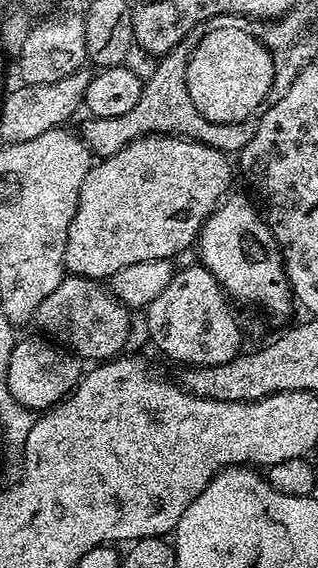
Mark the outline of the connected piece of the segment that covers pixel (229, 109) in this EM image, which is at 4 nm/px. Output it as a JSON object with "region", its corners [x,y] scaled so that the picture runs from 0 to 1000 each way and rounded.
{"region":[[[679,48],[632,63],[591,107],[588,164],[610,188],[619,188],[626,199],[664,215],[777,213],[833,183],[830,174],[840,169],[846,173],[858,132],[855,97],[808,63],[802,67],[748,48]]]}

